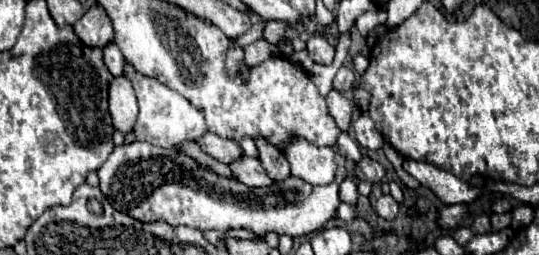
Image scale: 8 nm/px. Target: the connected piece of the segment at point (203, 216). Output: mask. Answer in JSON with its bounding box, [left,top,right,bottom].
[98,142,348,236]

